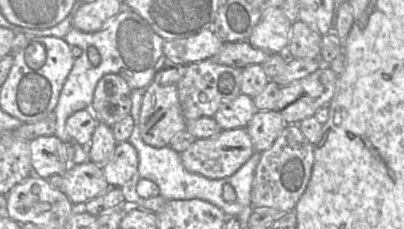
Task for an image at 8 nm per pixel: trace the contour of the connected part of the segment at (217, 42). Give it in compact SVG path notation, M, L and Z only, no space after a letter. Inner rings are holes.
M207 29L185 39L165 40L163 53L176 64L192 64L215 56L223 43L213 30Z

